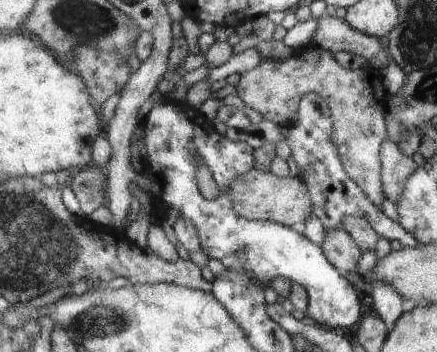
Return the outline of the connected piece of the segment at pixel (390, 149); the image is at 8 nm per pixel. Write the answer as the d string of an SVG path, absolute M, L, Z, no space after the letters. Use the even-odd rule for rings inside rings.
M389 139L384 146L384 192L396 205L401 202L407 184L419 170L419 164L401 150L397 142Z

